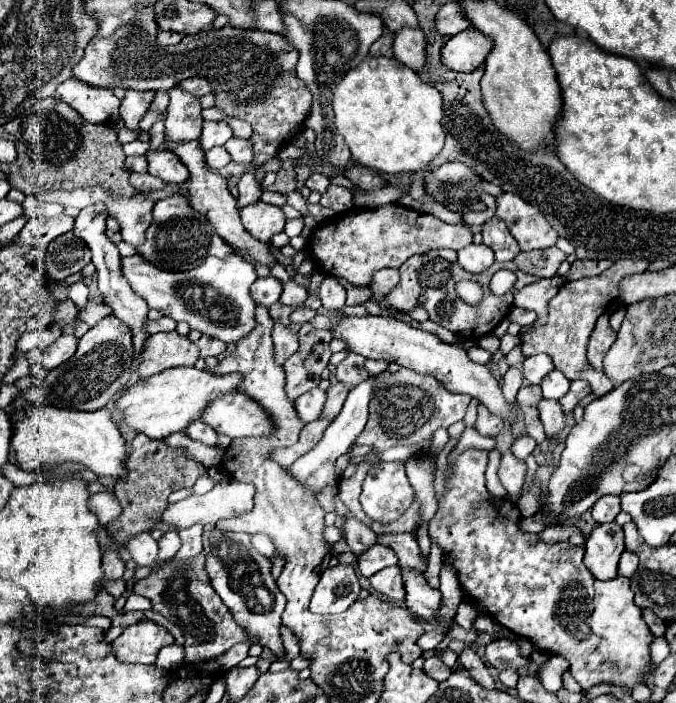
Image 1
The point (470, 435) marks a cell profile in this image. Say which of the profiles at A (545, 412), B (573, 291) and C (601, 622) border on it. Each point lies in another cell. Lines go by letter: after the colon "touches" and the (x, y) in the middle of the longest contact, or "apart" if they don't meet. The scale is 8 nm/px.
A: apart
B: apart
C: touches (466, 450)

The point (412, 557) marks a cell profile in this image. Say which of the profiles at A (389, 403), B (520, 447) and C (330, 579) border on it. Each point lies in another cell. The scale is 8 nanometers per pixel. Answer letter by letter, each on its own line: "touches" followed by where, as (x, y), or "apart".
A: touches (396, 533)
B: apart
C: apart

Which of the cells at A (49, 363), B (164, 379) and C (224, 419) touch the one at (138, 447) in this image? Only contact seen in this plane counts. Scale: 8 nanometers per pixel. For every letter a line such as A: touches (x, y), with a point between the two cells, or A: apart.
A: apart
B: touches (149, 436)
C: apart

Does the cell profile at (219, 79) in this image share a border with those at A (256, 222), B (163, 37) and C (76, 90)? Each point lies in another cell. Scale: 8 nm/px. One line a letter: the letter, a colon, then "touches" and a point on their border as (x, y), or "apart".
A: touches (248, 204)
B: touches (168, 45)
C: touches (90, 84)

